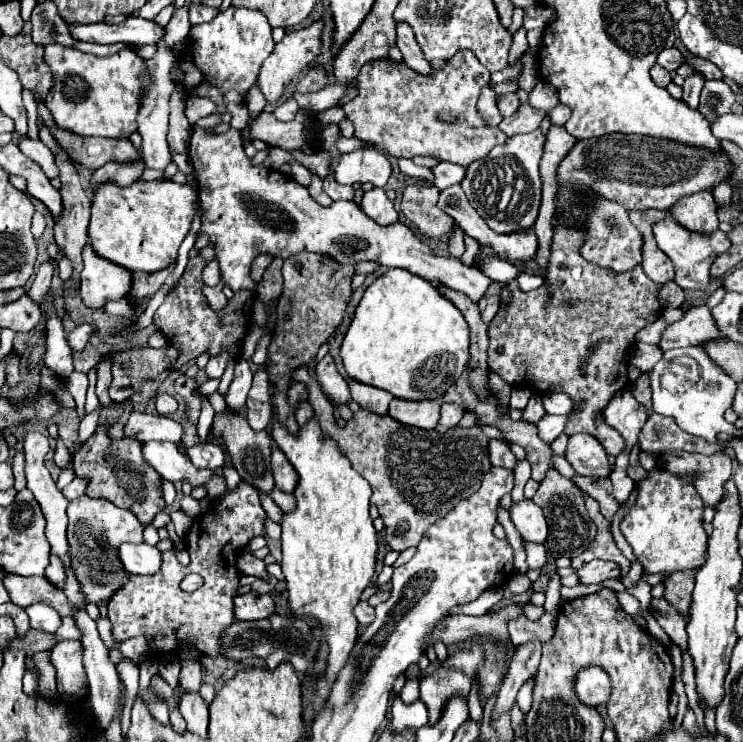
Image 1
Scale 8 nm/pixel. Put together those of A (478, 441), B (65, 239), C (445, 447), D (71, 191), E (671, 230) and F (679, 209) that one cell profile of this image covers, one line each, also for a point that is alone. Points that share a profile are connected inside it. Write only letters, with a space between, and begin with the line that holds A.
A C
B D
E
F

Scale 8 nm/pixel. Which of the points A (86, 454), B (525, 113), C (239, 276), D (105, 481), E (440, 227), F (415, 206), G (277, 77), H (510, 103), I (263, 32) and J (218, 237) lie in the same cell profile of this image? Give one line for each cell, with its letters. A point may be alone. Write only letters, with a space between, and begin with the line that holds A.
A D
B
C J
E F
G
H
I

